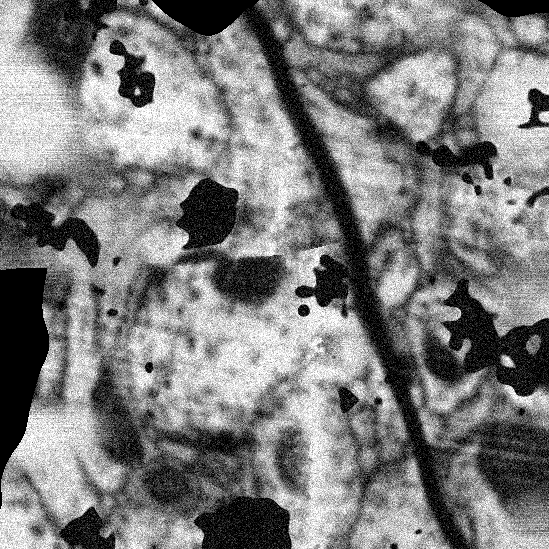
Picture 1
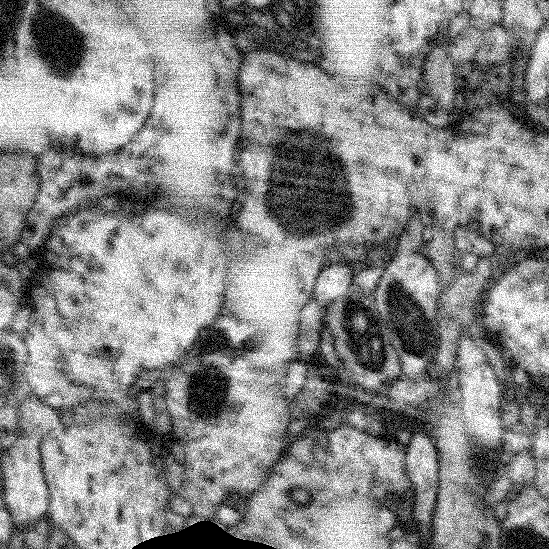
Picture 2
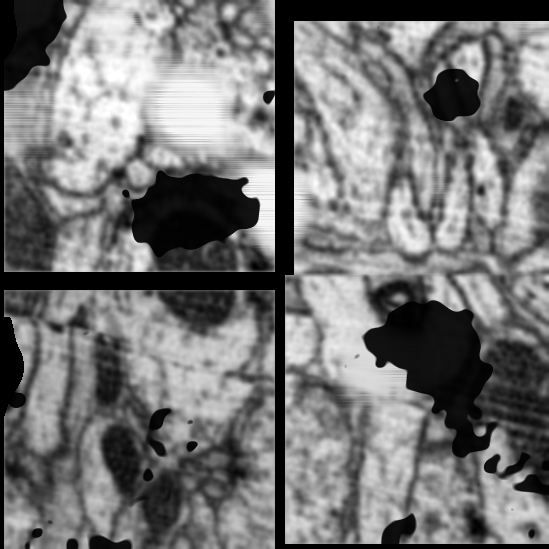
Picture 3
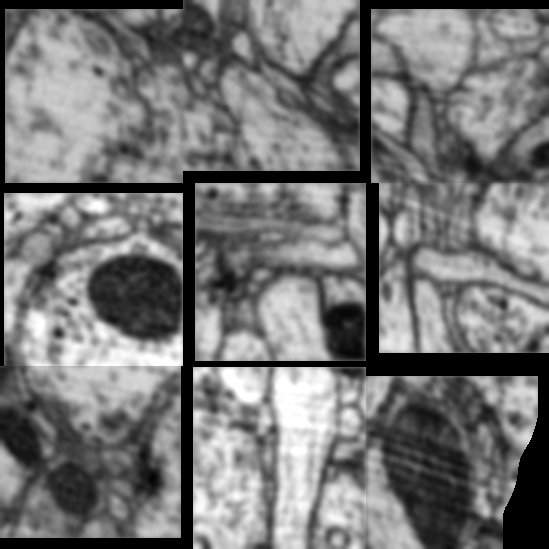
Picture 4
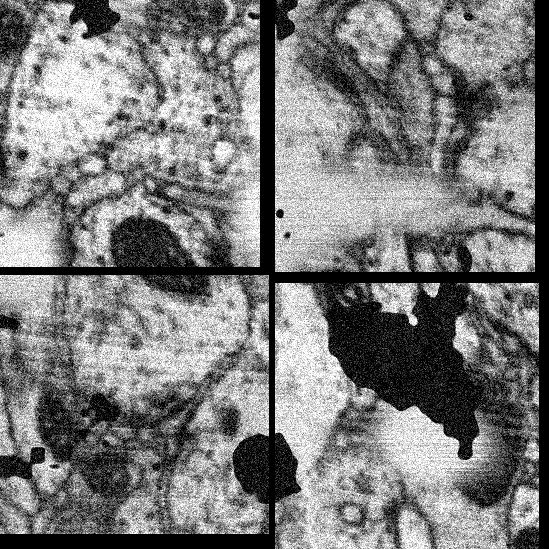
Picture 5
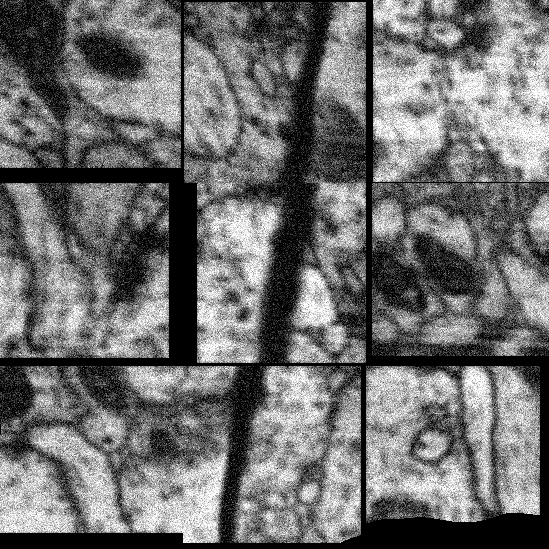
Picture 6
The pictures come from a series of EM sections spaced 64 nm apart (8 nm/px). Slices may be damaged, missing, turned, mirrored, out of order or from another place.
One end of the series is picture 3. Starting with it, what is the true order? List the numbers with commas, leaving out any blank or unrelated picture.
3, 4, 5, 1, 6, 2

